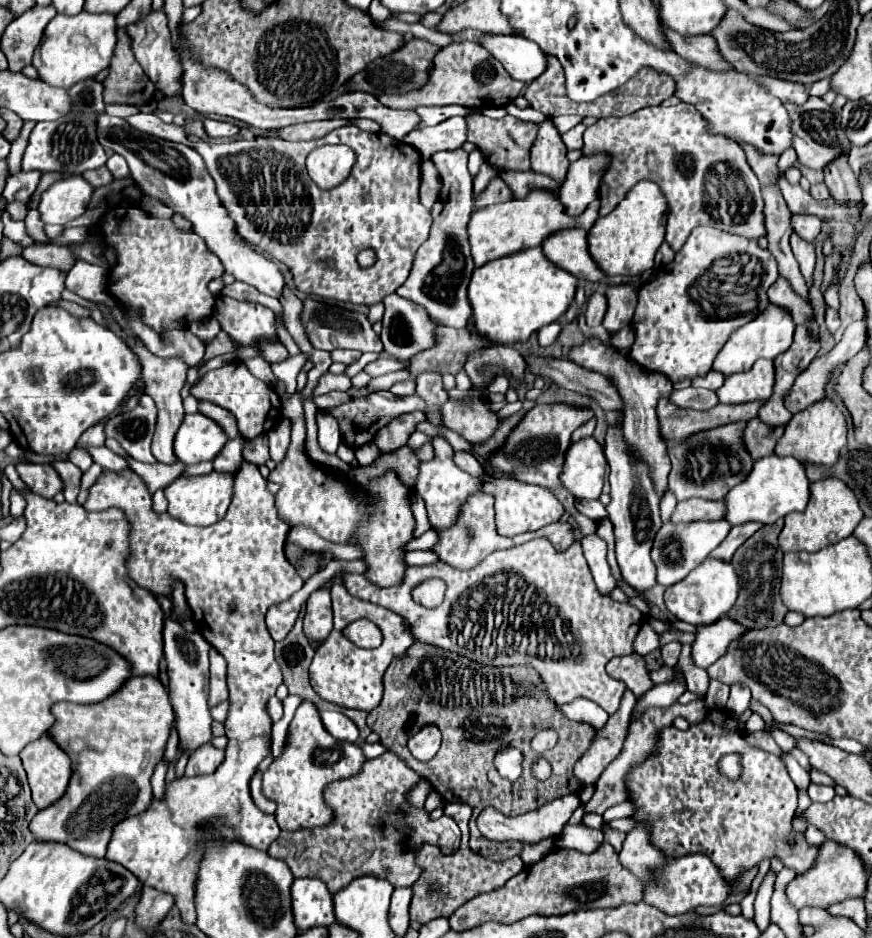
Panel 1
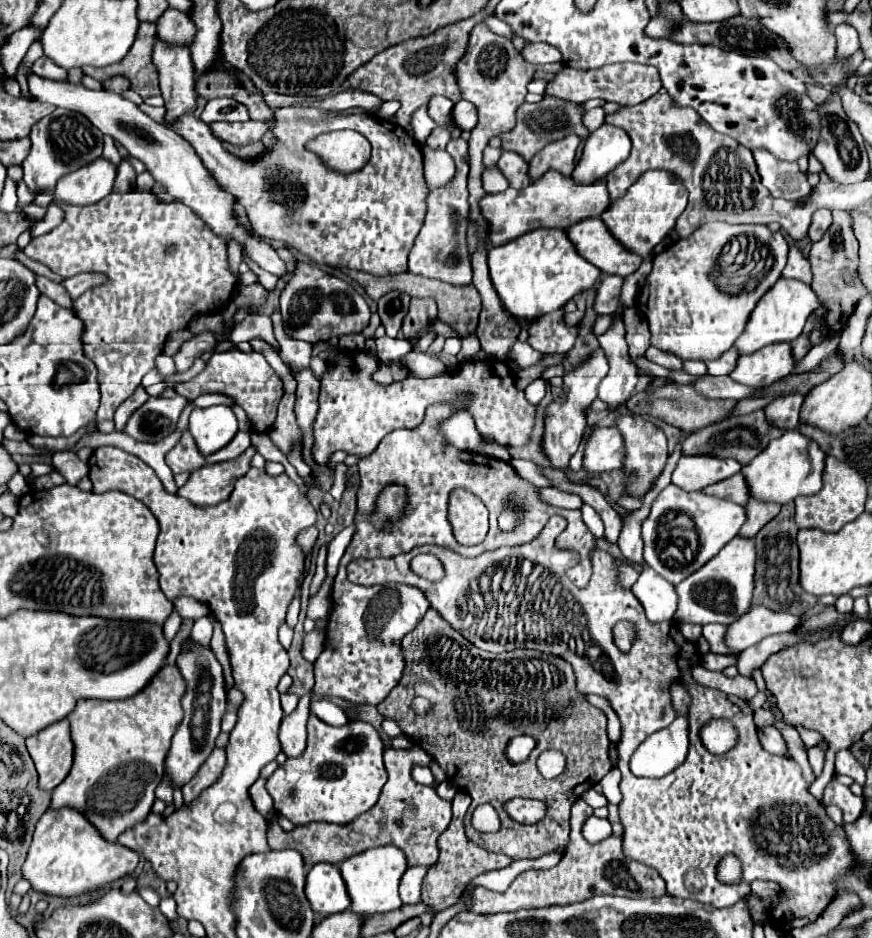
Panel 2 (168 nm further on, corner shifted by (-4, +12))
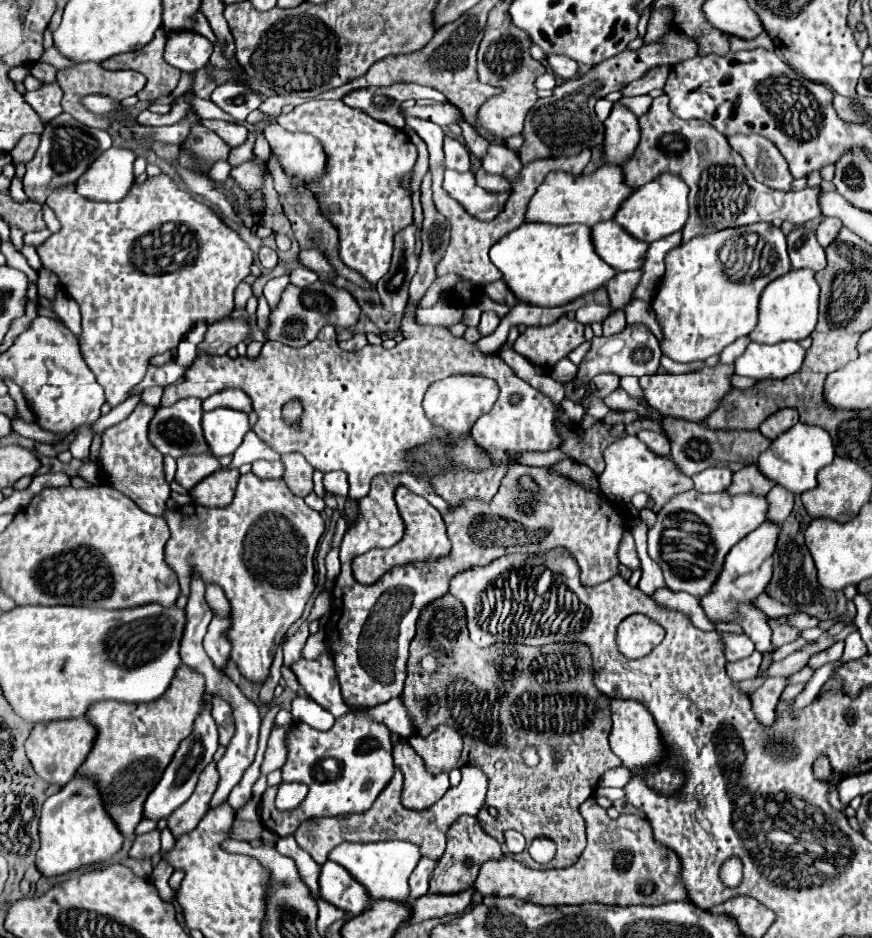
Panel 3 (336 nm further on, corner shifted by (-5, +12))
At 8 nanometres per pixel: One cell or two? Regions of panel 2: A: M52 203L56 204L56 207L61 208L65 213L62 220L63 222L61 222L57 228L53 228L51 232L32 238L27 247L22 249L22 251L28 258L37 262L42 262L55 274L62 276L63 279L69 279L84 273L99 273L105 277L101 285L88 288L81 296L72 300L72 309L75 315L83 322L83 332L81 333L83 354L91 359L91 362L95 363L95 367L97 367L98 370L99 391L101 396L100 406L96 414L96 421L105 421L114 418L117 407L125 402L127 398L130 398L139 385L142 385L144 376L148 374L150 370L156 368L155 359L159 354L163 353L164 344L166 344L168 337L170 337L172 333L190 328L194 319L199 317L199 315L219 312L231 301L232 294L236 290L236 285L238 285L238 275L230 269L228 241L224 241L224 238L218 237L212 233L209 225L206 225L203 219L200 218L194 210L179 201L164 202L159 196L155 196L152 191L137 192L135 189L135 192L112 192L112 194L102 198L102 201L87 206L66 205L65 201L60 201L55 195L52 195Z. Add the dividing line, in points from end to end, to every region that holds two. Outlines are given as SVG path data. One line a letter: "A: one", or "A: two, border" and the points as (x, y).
A: one

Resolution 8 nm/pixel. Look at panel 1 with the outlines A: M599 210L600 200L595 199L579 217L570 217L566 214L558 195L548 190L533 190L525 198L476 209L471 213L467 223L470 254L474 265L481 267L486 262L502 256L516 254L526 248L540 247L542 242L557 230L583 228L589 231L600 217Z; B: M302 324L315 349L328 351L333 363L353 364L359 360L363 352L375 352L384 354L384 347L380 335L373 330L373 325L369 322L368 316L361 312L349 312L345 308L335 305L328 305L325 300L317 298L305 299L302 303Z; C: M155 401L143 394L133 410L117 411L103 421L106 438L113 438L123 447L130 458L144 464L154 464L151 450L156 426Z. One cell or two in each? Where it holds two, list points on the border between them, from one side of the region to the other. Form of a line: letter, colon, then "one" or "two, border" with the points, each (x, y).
A: one
B: two, border (329, 352), (335, 348), (350, 348), (357, 349), (361, 353)
C: one

